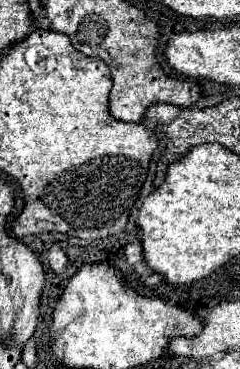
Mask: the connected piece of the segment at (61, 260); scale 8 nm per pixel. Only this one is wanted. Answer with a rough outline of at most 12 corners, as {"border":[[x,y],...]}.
{"border":[[59,244],[49,248],[49,266],[65,272],[67,256]]}

